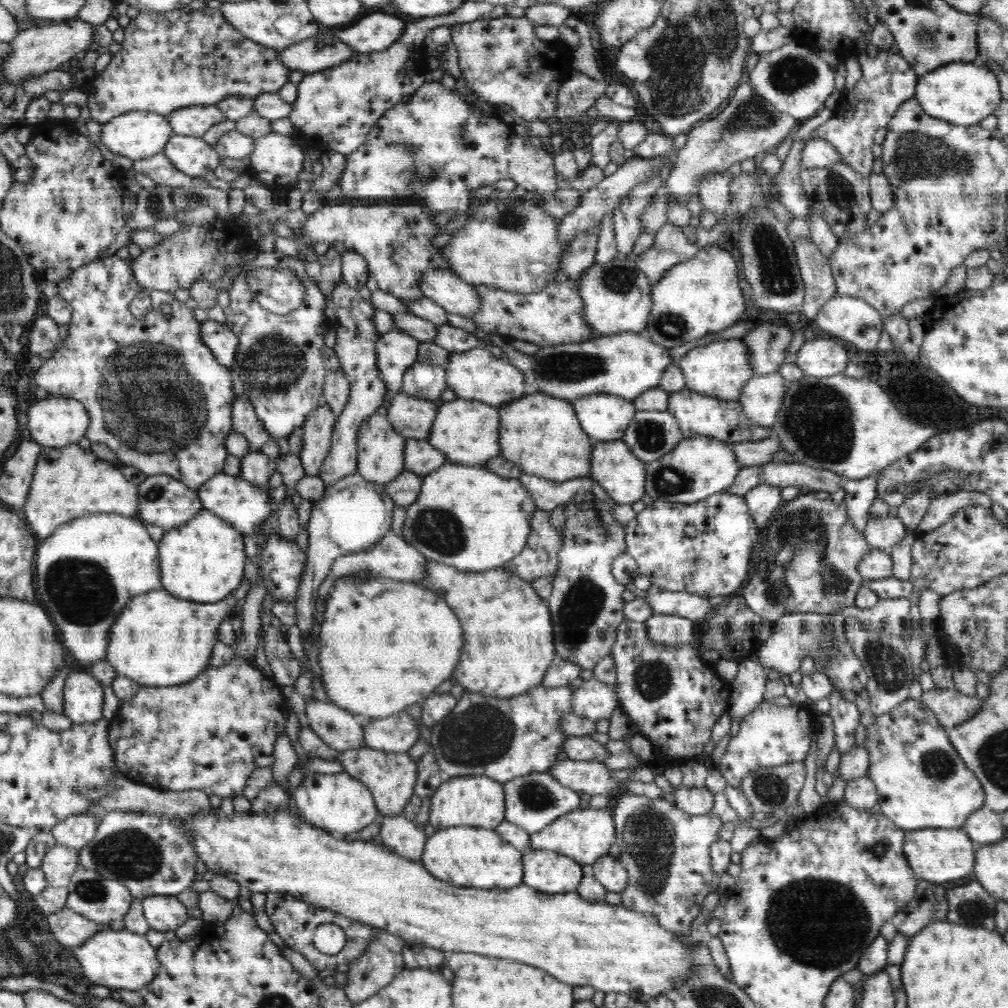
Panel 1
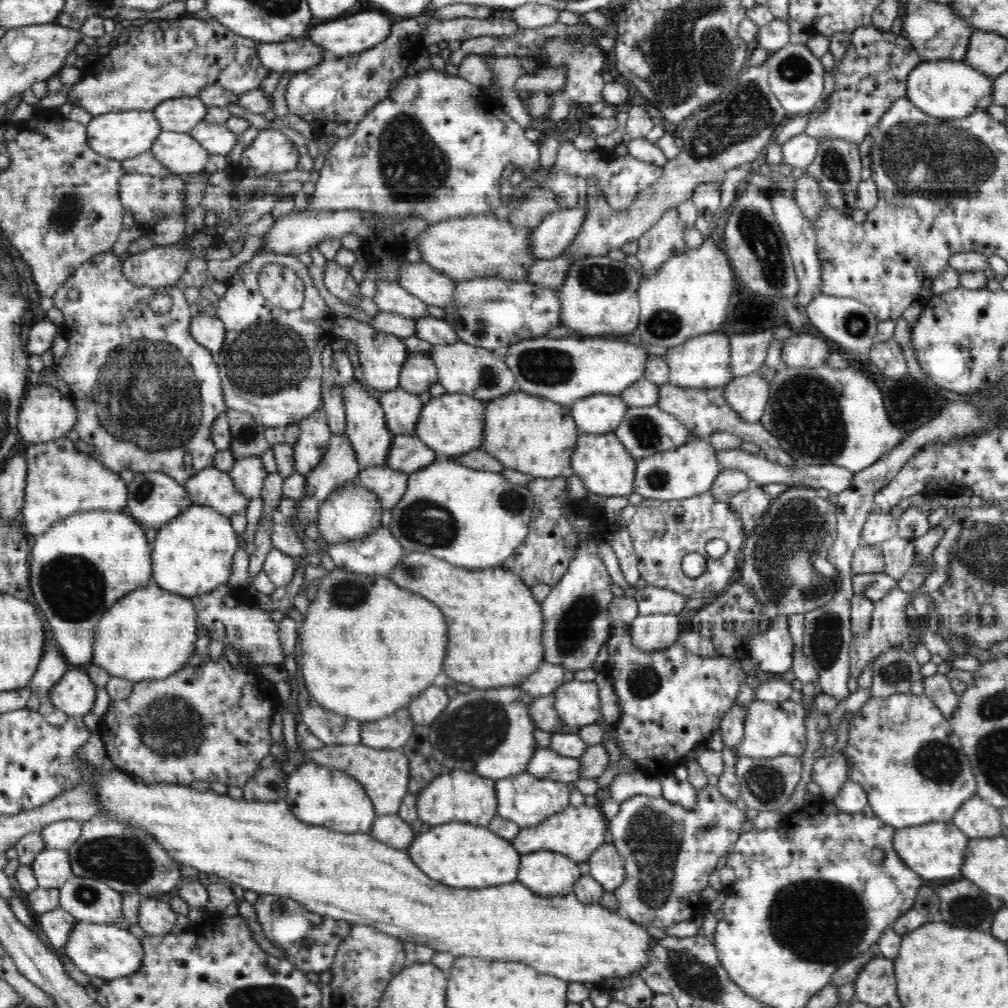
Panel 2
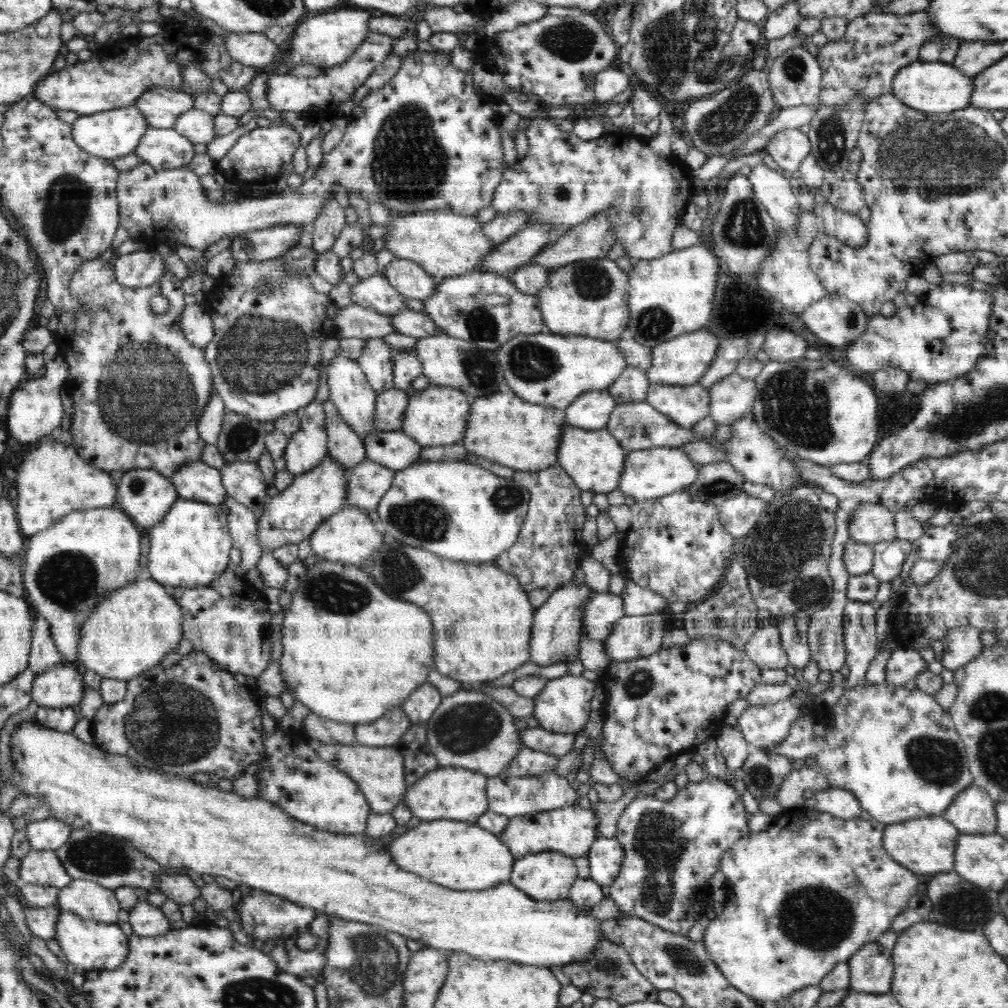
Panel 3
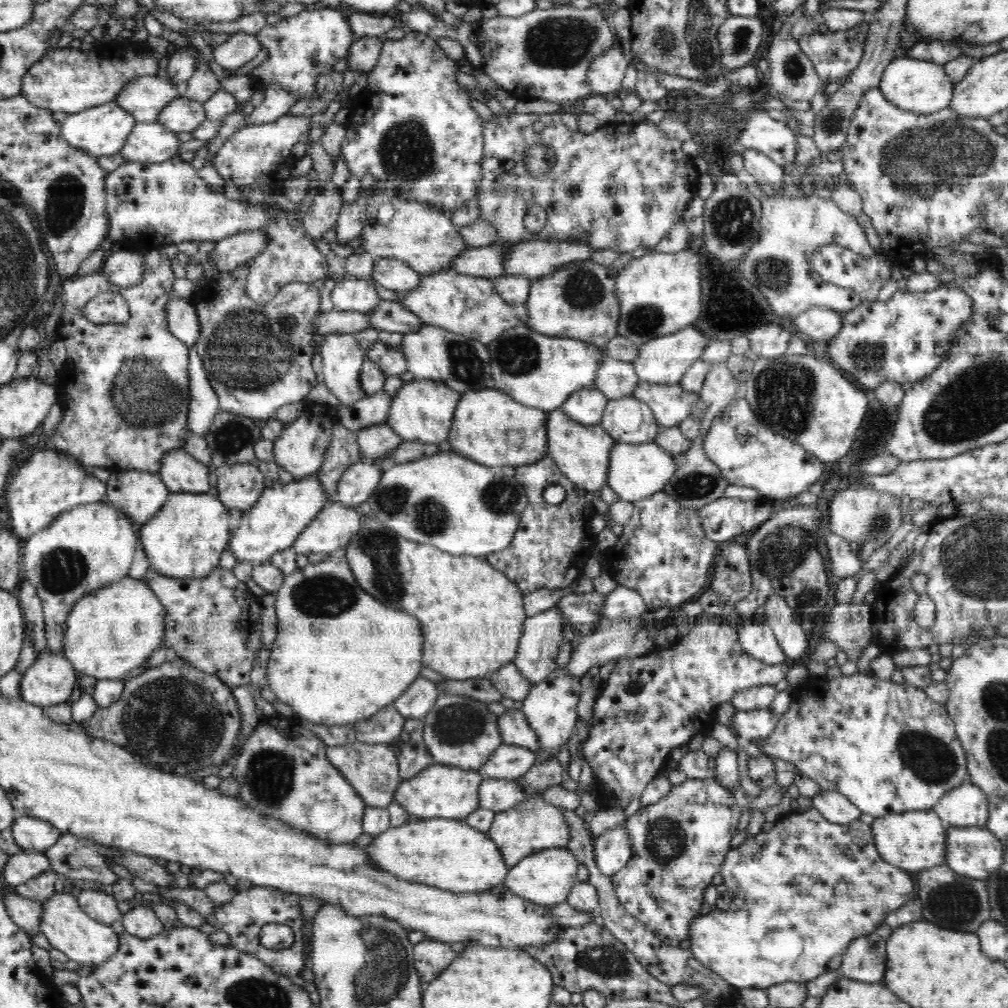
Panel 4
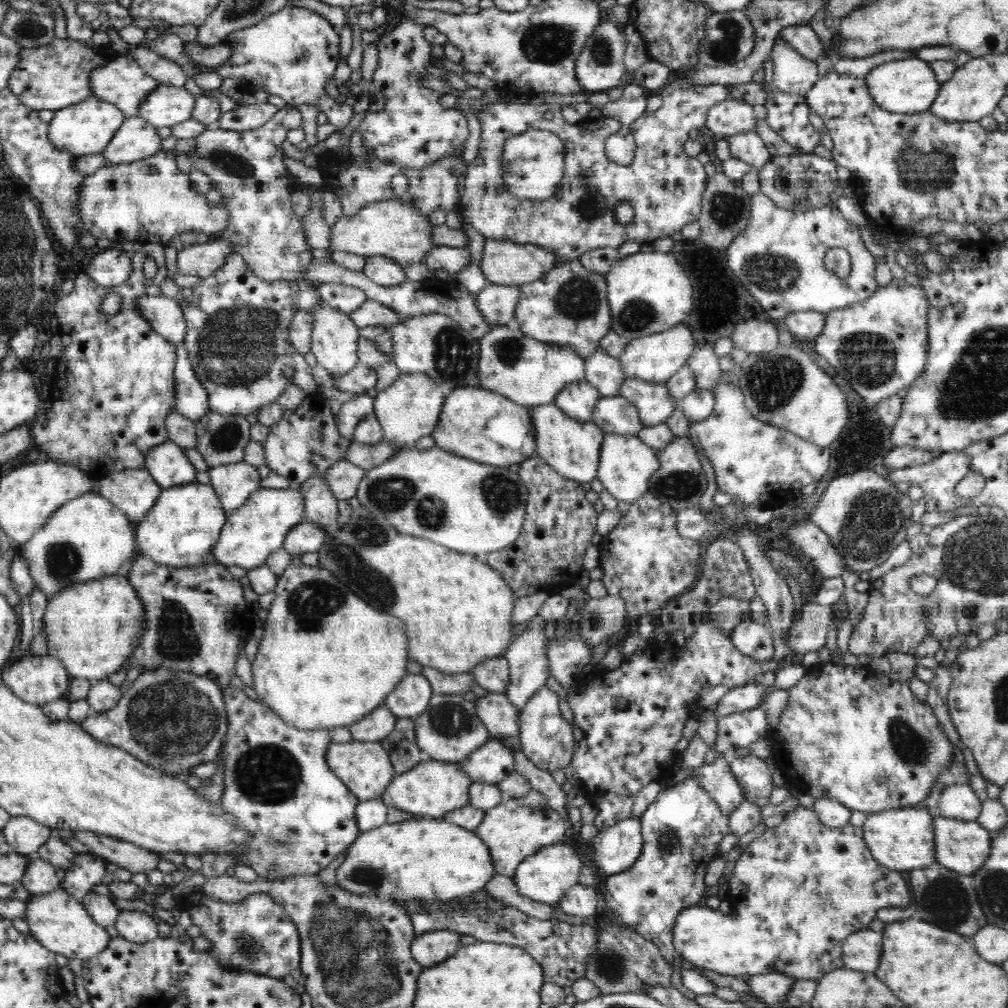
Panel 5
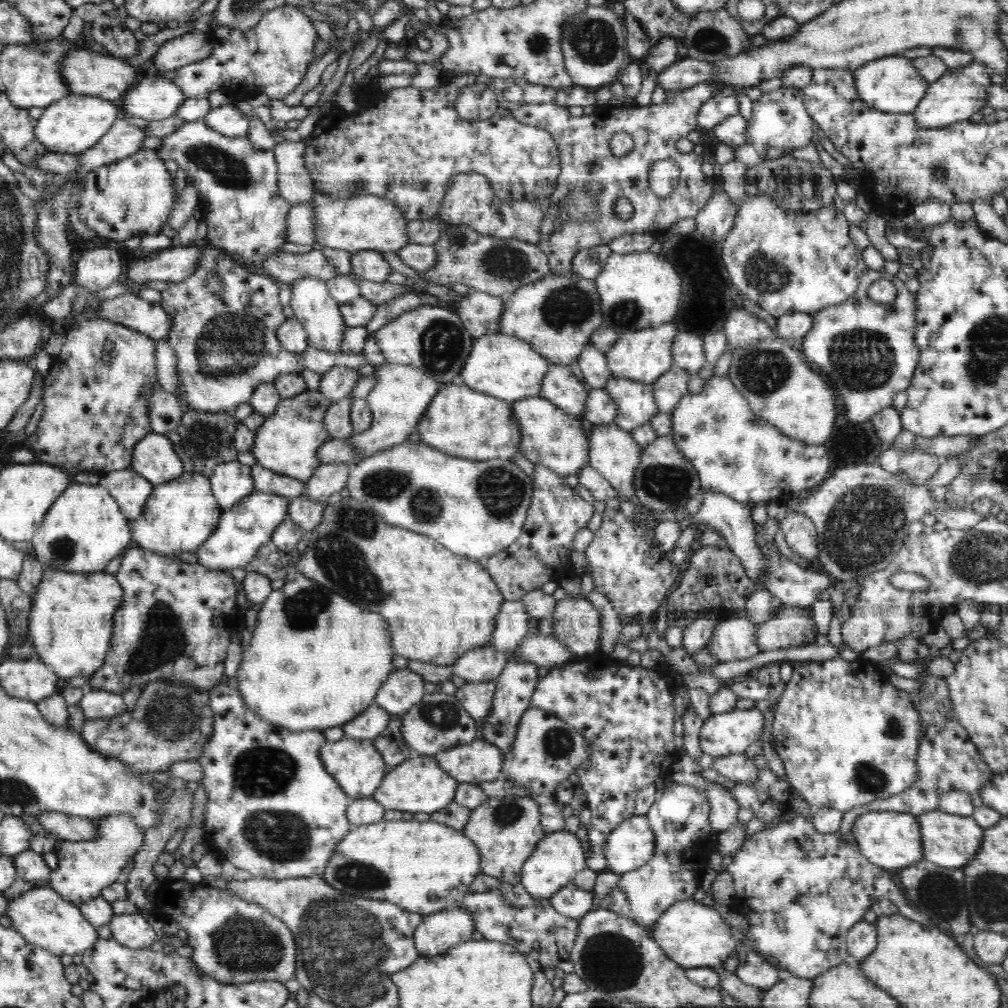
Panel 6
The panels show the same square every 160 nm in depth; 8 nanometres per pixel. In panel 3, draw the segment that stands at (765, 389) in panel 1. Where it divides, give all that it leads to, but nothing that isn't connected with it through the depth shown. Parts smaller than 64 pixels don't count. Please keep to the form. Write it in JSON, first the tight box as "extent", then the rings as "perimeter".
{"extent":[710,372,758,425],"perimeter":[[[734,372],[710,388],[710,416],[718,425],[732,425],[744,414],[752,414],[758,392],[755,382]]]}

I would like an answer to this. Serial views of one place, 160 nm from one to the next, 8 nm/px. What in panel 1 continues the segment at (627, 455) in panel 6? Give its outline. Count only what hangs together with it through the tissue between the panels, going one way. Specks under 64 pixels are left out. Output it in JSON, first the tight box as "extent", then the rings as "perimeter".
{"extent":[645,436,743,503],"perimeter":[[[708,436],[685,438],[669,454],[646,463],[645,494],[671,503],[695,503],[722,492],[732,484],[743,466],[735,459],[731,444]]]}

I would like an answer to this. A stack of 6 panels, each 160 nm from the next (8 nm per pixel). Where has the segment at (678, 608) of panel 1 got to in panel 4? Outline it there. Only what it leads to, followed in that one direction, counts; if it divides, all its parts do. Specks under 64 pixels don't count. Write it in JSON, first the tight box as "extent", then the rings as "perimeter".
{"extent":[600,586,649,619],"perimeter":[[[617,586],[605,595],[600,613],[602,619],[628,618],[642,613],[649,613],[644,599],[631,588]]]}

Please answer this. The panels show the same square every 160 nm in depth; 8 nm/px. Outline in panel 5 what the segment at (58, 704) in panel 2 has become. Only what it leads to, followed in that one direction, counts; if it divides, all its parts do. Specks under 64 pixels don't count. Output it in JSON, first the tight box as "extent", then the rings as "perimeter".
{"extent":[2,654,70,705],"perimeter":[[[46,654],[26,655],[2,671],[3,681],[22,700],[41,705],[62,698],[70,674],[57,658]]]}

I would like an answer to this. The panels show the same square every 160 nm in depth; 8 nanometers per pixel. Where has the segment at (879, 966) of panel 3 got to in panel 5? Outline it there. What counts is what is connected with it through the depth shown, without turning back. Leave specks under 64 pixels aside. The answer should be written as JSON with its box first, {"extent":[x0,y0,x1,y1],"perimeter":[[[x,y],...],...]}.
{"extent":[842,928,882,974],"perimeter":[[[863,928],[848,936],[842,945],[843,966],[873,974],[882,955],[882,932]]]}

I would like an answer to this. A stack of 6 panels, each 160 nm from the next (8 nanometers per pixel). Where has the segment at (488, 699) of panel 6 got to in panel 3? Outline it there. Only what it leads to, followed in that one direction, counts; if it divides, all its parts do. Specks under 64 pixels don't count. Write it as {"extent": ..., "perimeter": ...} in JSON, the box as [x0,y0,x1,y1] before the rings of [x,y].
{"extent":[519,727,576,757],"perimeter":[[[528,727],[519,732],[524,747],[561,757],[572,751],[576,735],[548,732],[542,727]]]}

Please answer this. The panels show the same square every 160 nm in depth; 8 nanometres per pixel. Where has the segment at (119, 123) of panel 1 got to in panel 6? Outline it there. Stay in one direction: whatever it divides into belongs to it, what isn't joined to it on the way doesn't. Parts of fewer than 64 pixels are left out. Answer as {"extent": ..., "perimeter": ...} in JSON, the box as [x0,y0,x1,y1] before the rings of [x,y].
{"extent":[34,93,121,155],"perimeter":[[[70,93],[43,108],[43,113],[34,125],[34,134],[47,150],[77,155],[92,148],[121,116],[118,103],[97,96]]]}

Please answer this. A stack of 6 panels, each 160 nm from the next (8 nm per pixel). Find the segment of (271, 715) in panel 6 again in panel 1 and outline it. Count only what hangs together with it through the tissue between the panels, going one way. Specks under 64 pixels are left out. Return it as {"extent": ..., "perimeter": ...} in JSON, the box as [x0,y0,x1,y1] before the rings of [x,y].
{"extent":[318,576,463,719],"perimeter":[[[348,576],[338,577],[334,584],[334,590],[329,593],[325,602],[324,618],[319,624],[320,633],[318,640],[321,646],[318,648],[318,662],[322,669],[321,684],[332,704],[354,712],[354,714],[368,714],[372,719],[384,718],[404,711],[406,706],[423,702],[431,695],[442,682],[452,679],[452,672],[456,670],[460,649],[463,645],[463,632],[456,613],[437,595],[436,591],[428,590],[419,583],[412,581],[399,581],[392,579],[360,579],[360,577]]]}

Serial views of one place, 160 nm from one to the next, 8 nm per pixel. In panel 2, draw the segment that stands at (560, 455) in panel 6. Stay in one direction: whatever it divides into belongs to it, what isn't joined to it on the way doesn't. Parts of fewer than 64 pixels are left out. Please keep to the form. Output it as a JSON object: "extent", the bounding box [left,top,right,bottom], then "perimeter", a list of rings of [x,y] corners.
{"extent":[563,433,638,497],"perimeter":[[[614,433],[581,434],[572,454],[572,464],[563,472],[563,476],[578,476],[590,493],[607,497],[628,496],[632,493],[636,466],[638,466],[637,460],[631,456]]]}

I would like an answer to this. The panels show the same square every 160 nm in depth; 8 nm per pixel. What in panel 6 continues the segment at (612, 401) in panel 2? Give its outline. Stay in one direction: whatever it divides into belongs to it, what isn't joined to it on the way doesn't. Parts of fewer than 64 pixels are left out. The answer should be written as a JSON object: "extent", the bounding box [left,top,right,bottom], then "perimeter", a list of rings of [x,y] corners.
{"extent":[540,364,590,419],"perimeter":[[[553,364],[542,379],[540,397],[550,400],[572,417],[582,419],[588,394],[590,387],[580,382],[570,365]]]}

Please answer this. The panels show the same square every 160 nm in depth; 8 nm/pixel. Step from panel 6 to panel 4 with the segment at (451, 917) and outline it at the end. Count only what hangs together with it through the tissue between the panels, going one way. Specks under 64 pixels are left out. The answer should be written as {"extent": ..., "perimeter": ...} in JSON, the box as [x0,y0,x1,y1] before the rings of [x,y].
{"extent":[413,939,457,989],"perimeter":[[[425,939],[413,946],[414,967],[420,977],[420,989],[434,980],[457,956],[450,945],[438,940]]]}

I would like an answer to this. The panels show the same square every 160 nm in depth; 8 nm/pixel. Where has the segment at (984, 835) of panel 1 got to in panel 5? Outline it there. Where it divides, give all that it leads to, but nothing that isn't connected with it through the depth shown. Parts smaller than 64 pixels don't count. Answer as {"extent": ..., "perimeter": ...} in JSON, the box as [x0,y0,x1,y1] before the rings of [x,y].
{"extent":[934,784,982,821],"perimeter":[[[952,784],[940,794],[934,813],[953,819],[976,821],[982,803],[969,784]]]}

